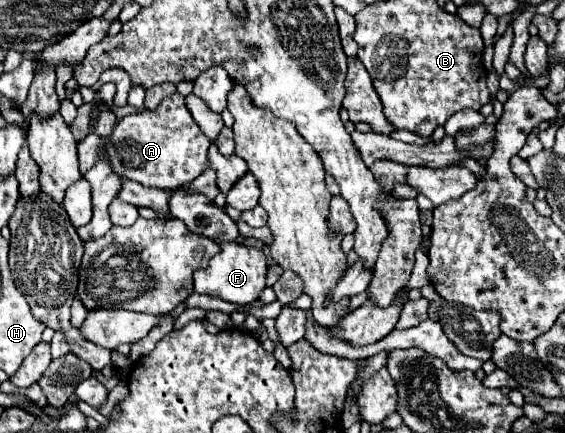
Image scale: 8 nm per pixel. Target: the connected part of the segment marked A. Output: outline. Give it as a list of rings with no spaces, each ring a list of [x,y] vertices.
[[[173,93],[159,105],[159,111],[145,109],[119,119],[109,139],[99,139],[97,135],[89,133],[77,145],[79,171],[81,175],[85,175],[99,159],[107,159],[111,163],[111,169],[119,177],[165,191],[177,189],[191,183],[207,169],[209,143],[211,141],[199,131],[199,125],[191,119],[191,113],[183,103],[183,95]]]

